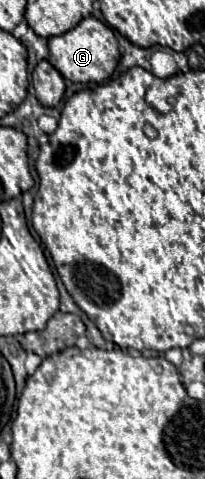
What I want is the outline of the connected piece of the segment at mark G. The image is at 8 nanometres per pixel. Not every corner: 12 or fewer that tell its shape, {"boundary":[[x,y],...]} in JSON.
{"boundary":[[89,16],[49,38],[47,58],[71,82],[117,68],[113,30]]}

